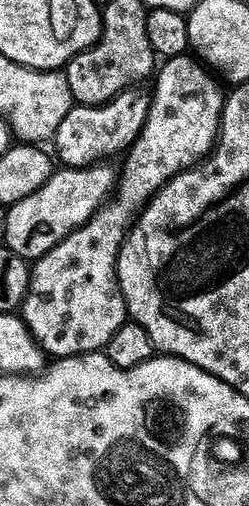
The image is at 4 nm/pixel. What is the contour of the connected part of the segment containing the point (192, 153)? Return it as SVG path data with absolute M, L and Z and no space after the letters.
M192 54L180 55L174 59L164 60L160 64L153 85L149 100L149 116L139 137L127 152L127 158L124 160L125 171L123 167L123 174L118 178L109 202L93 214L91 221L84 223L78 231L72 231L62 243L51 249L51 253L47 253L32 264L29 293L25 296L19 315L50 358L67 359L102 352L115 333L127 322L129 310L117 280L117 262L125 238L129 236L129 230L133 228L138 215L144 211L146 205L176 175L184 175L198 166L202 160L213 154L213 148L217 146L227 95L224 90L221 92L222 84L210 68Z

